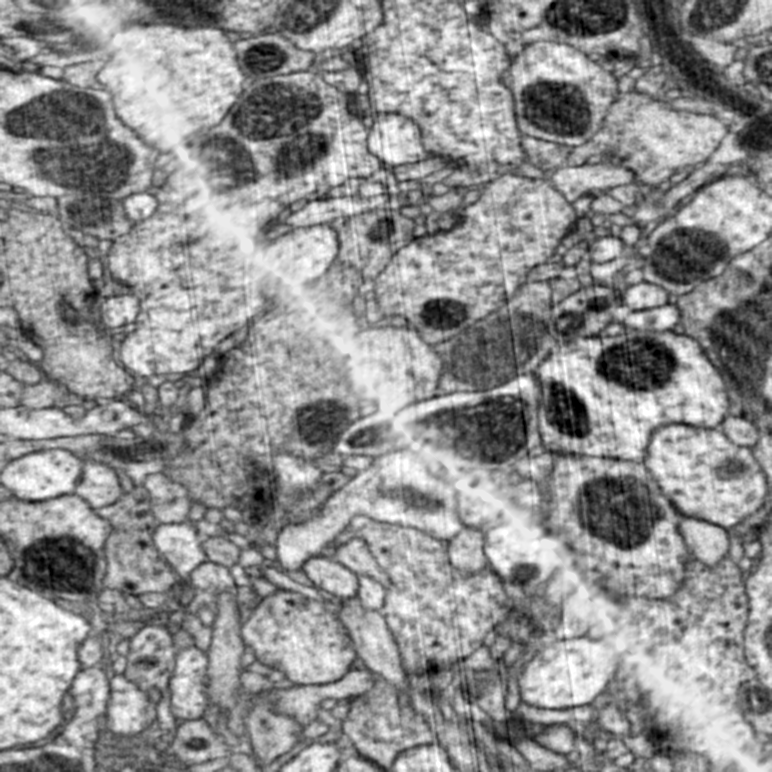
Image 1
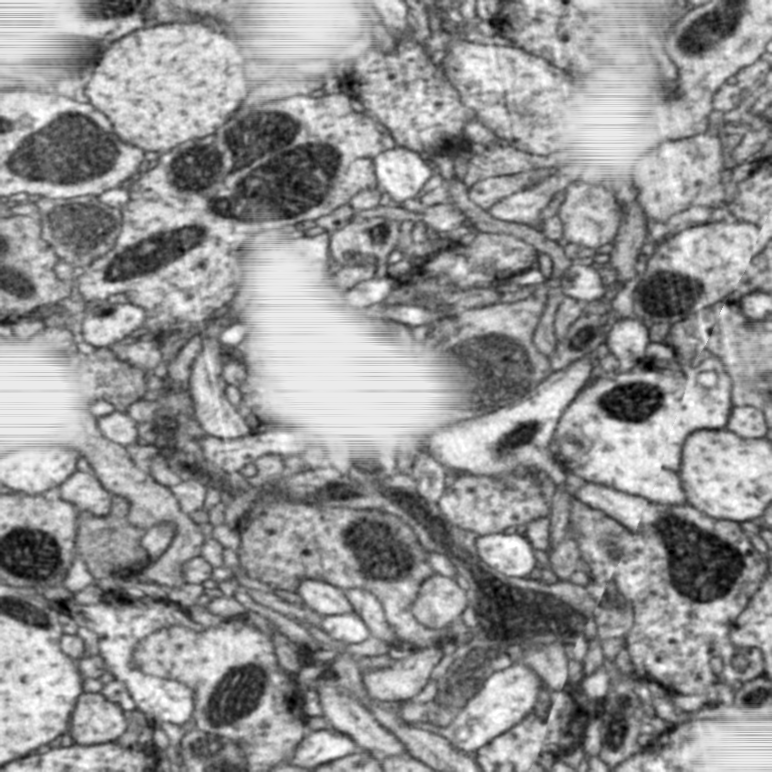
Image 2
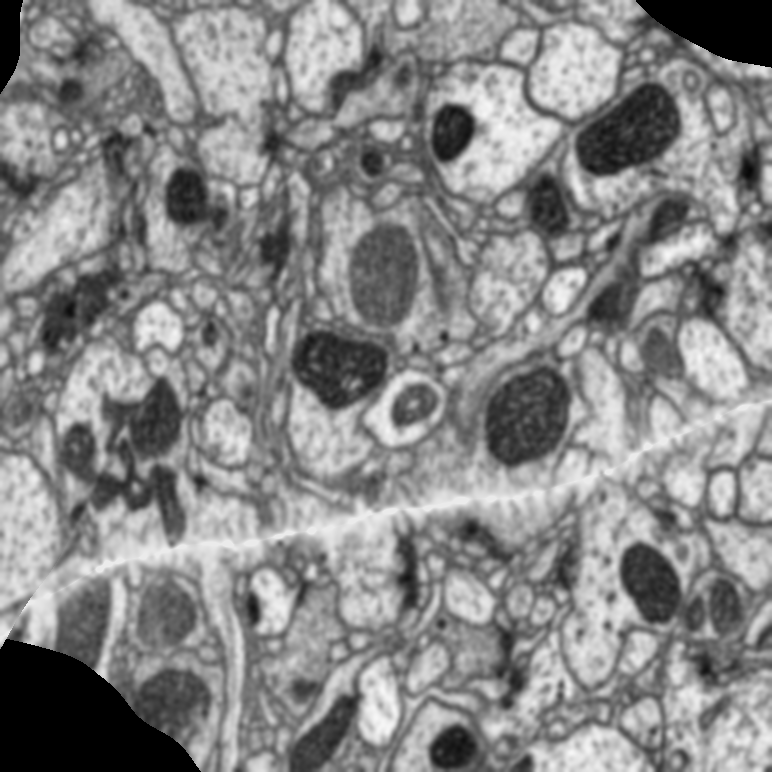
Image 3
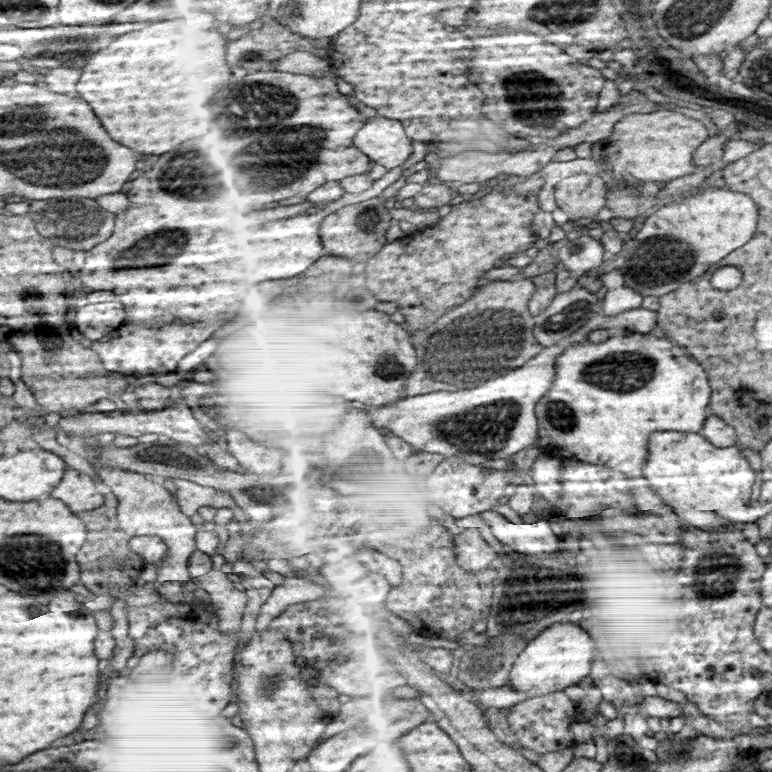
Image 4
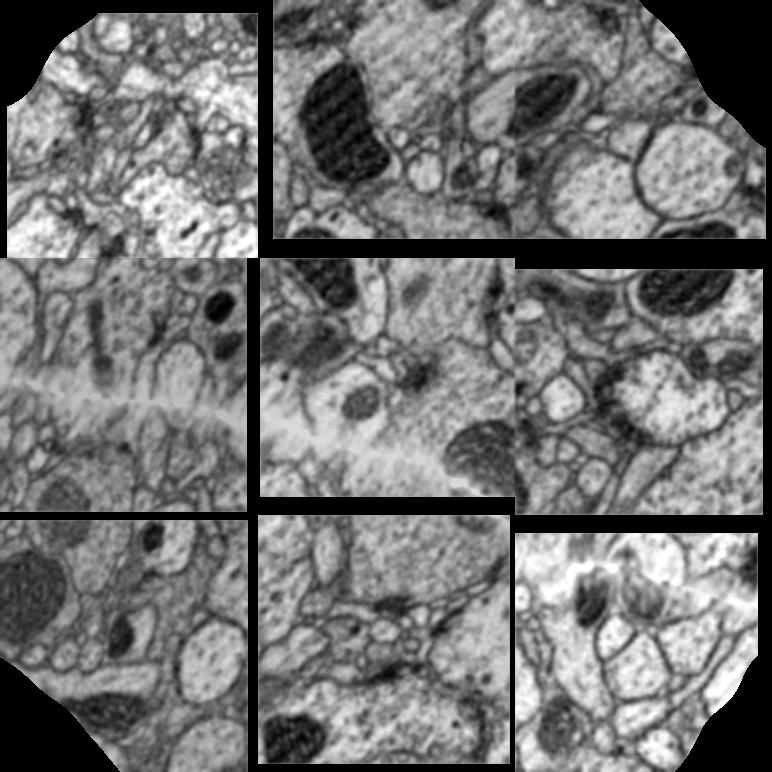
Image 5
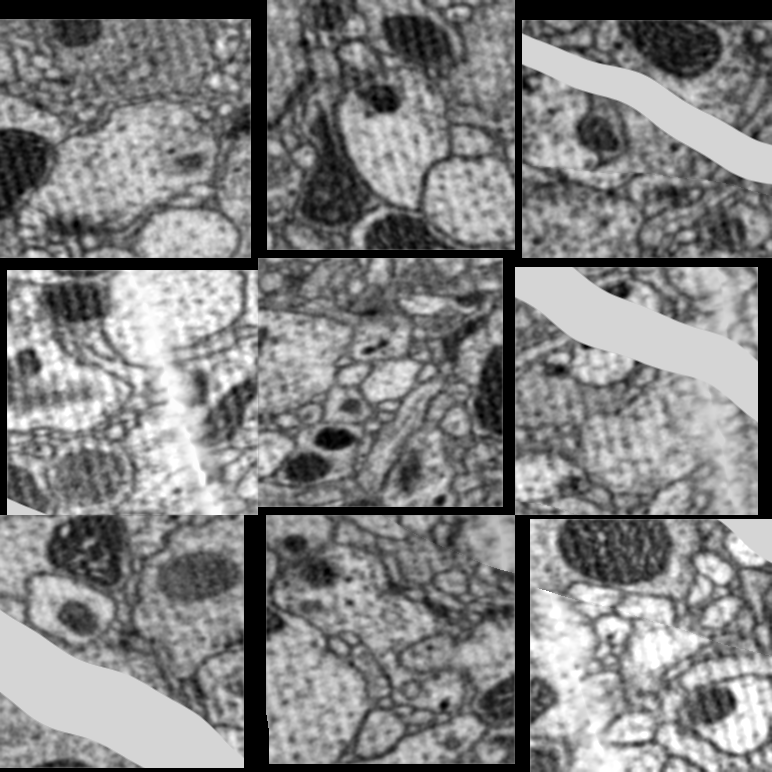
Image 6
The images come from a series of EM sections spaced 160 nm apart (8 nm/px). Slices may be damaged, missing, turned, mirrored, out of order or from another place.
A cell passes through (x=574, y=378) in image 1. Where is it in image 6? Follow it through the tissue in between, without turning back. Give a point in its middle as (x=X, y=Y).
(x=392, y=127)

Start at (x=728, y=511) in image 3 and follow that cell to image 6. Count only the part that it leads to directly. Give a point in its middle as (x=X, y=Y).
(x=637, y=727)

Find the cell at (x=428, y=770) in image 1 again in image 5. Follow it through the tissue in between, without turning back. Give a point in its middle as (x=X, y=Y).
(x=689, y=644)

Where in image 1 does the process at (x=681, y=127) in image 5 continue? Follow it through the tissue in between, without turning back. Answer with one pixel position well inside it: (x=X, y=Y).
(x=706, y=477)

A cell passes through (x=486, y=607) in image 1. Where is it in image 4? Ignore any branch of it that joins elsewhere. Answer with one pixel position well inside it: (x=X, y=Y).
(x=441, y=600)

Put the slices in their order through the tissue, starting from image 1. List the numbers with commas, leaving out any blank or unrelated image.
1, 4, 2, 3, 6, 5

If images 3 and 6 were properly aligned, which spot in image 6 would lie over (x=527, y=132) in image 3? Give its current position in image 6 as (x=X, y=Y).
(x=397, y=164)

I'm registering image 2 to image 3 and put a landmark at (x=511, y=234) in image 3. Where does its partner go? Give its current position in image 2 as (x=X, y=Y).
(x=546, y=490)

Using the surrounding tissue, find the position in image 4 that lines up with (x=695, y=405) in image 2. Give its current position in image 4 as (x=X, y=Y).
(x=668, y=414)

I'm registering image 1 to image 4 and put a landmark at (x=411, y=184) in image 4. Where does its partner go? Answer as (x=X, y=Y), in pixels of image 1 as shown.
(x=426, y=185)

